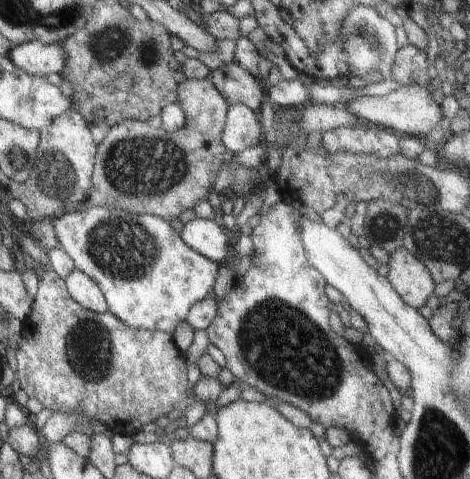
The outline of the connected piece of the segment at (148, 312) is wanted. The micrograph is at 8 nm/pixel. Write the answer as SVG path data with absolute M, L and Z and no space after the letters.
M91 206L64 213L53 222L58 246L72 258L75 268L92 278L103 292L108 312L132 328L173 333L185 320L188 310L208 296L213 289L220 263L192 250L182 240L169 220L149 214L132 214L125 210Z

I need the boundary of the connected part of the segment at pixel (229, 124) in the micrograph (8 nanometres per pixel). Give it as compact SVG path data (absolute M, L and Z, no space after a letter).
M235 104L229 106L221 140L230 154L244 152L256 146L264 138L259 112Z

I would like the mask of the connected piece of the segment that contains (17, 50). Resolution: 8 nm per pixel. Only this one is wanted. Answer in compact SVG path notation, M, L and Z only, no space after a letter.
M30 41L13 45L6 57L22 72L45 77L52 73L62 74L66 64L66 54L60 43Z

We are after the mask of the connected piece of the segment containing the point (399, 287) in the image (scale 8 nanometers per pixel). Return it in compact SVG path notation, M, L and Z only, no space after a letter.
M400 246L391 254L387 271L384 273L398 296L408 306L419 309L434 295L436 283L428 268L404 246Z

